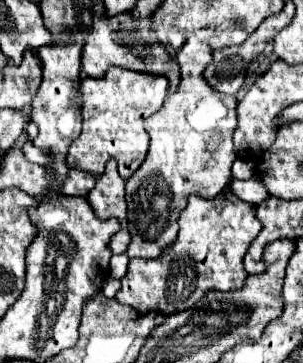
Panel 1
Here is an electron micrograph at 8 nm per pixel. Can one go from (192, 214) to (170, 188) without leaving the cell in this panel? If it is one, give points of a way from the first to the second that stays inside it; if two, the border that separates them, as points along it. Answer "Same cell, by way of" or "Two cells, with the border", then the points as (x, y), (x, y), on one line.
Two cells, with the border (159, 258), (175, 243), (176, 236), (178, 235), (177, 221), (181, 211), (187, 207), (191, 195), (211, 200), (215, 199), (225, 189), (229, 189)

